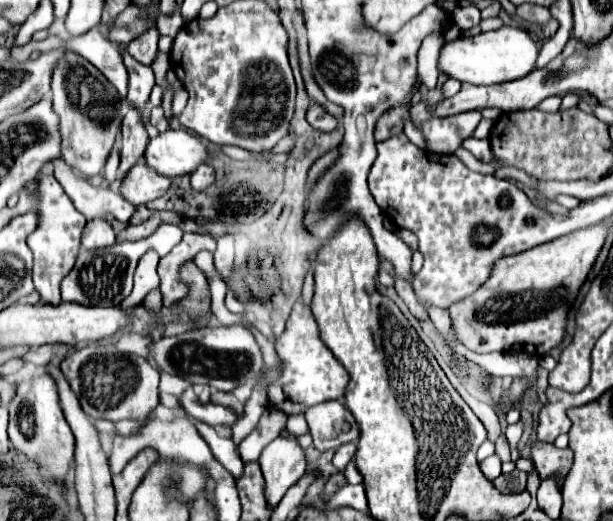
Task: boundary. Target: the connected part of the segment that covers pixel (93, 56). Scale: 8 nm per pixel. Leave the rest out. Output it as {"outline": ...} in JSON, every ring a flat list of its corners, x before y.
{"outline":[[92,28,80,36,70,38,68,46,80,54,82,58,86,58,88,62,92,62,110,82,112,86,118,90,118,94,122,98,126,98,126,88,128,88,128,72,126,66,120,58,120,50,114,42,110,42,100,28]]}

